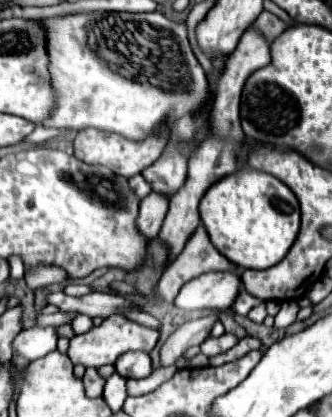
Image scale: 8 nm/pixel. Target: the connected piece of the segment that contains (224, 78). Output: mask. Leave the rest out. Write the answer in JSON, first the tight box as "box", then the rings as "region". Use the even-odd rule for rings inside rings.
{"box":[158,25,272,263],"region":[[[254,25],[248,27],[236,47],[236,51],[228,57],[224,71],[220,71],[220,75],[216,77],[216,91],[214,91],[214,109],[210,115],[210,137],[206,141],[200,143],[198,151],[194,153],[194,157],[188,161],[188,177],[186,183],[182,185],[182,191],[178,191],[178,195],[174,195],[170,199],[170,207],[168,207],[168,215],[164,219],[164,225],[158,233],[158,239],[168,247],[168,263],[172,263],[176,259],[176,255],[184,249],[186,241],[192,237],[192,233],[196,231],[196,227],[200,225],[200,199],[204,197],[204,193],[208,191],[208,187],[212,187],[216,181],[220,181],[224,175],[232,175],[238,170],[236,165],[236,151],[238,145],[242,143],[242,127],[240,127],[240,93],[242,87],[246,83],[246,79],[260,67],[266,67],[272,61],[270,57],[270,41],[266,39],[266,35],[262,35]]]}

